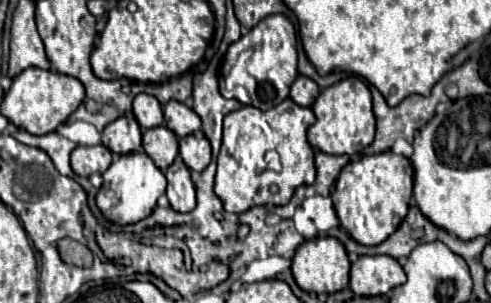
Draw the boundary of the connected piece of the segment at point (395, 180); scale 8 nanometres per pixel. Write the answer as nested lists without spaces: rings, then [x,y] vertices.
[[[381,152],[363,156],[357,162],[349,162],[335,184],[331,200],[335,204],[341,226],[363,246],[377,246],[399,228],[403,222],[409,200],[413,194],[413,166],[407,158],[393,152]]]

